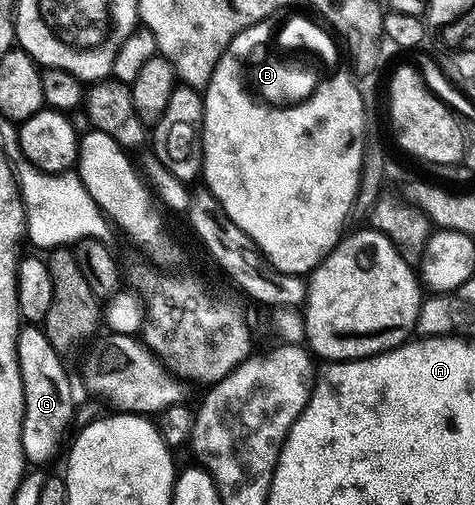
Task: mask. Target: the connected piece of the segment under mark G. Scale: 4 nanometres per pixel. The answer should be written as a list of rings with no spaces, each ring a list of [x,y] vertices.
[[[26,324],[18,331],[18,367],[24,388],[24,420],[22,421],[22,447],[27,463],[42,466],[58,454],[67,441],[66,429],[74,418],[74,394],[70,391],[70,378],[66,375],[63,355],[48,340],[45,329],[38,324]]]

